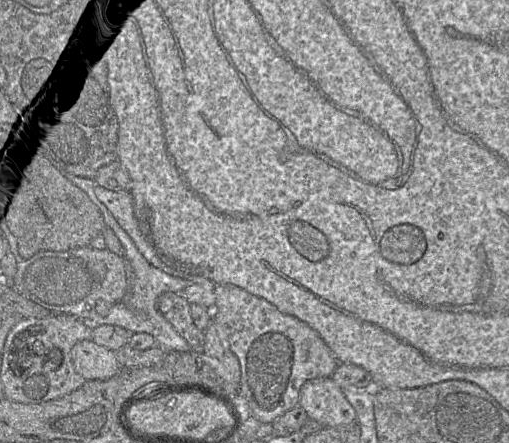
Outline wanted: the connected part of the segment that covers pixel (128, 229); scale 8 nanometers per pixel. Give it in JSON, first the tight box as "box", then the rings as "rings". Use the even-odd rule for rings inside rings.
{"box":[93,180,216,290],"rings":[[[96,180],[93,182],[93,189],[150,264],[169,275],[188,280],[208,290],[214,290],[216,284],[210,279],[171,268],[160,260],[139,229],[133,210],[133,197],[128,190],[110,189]]]}

